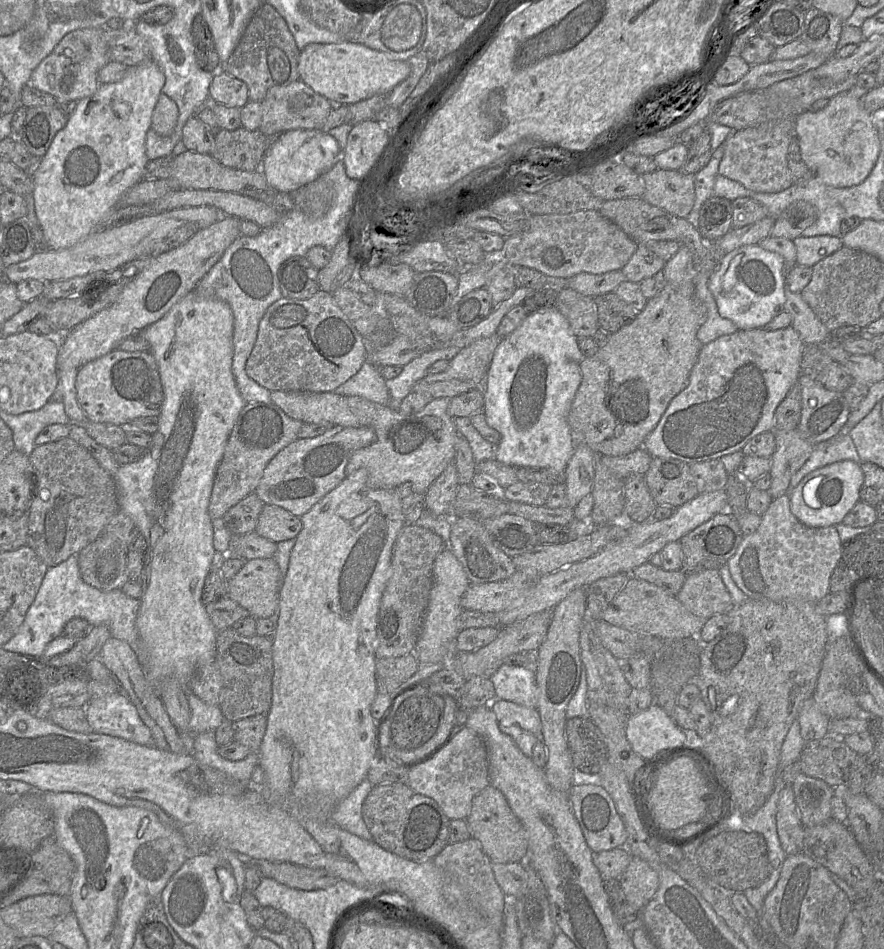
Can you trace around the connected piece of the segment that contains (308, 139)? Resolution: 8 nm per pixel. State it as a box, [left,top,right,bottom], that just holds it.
[260,129,342,193]

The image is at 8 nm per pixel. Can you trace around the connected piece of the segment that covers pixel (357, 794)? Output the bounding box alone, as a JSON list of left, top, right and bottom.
[330,779,373,840]

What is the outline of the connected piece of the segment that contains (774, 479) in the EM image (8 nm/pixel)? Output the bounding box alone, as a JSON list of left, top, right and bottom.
[767,428,815,500]

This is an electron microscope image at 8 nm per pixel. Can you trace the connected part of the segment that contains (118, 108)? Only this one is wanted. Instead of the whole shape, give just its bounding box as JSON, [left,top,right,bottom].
[31,59,164,250]

